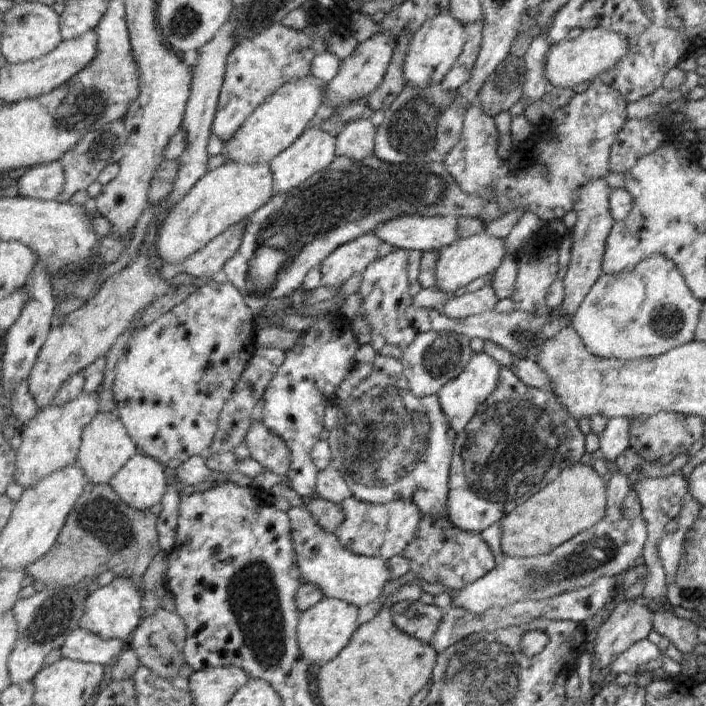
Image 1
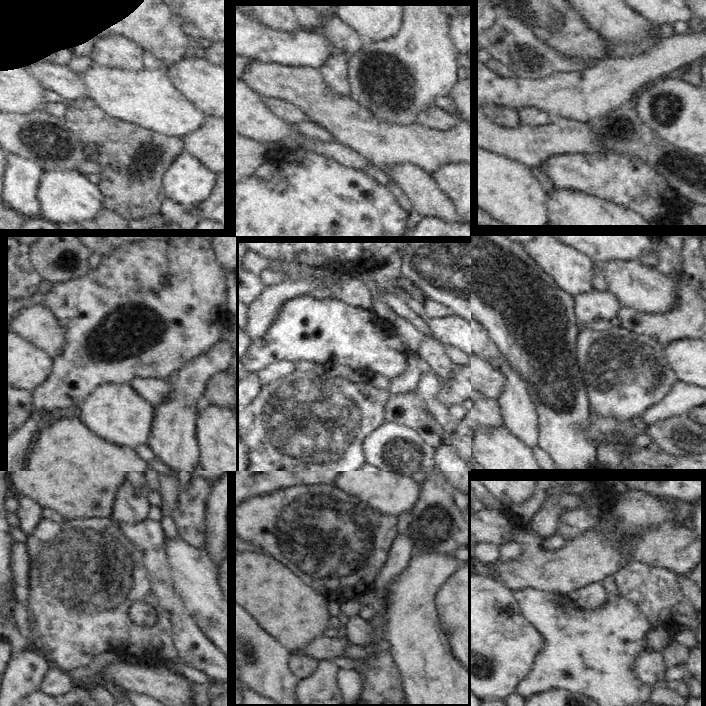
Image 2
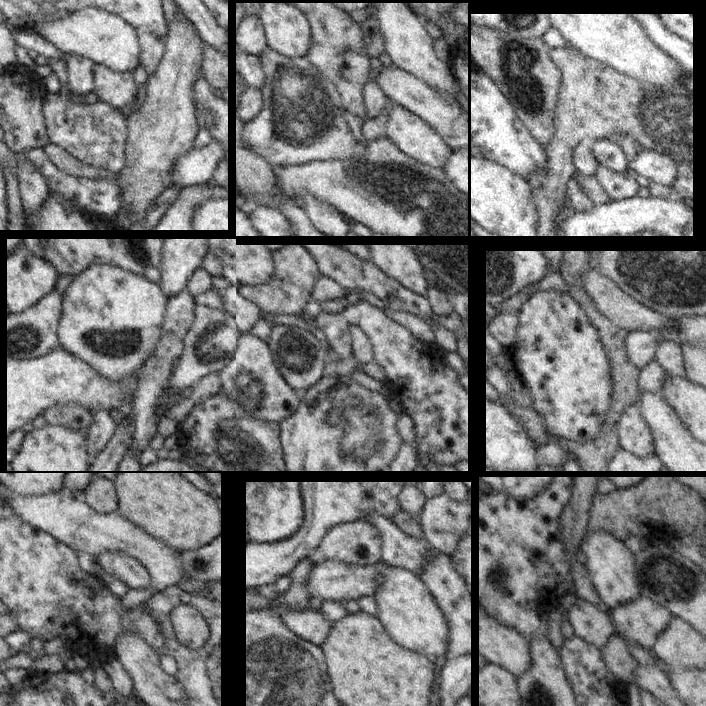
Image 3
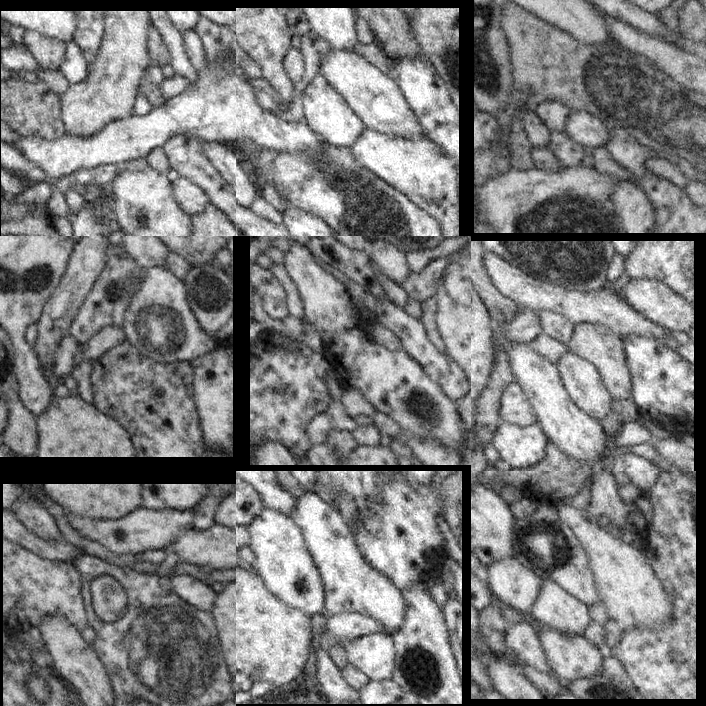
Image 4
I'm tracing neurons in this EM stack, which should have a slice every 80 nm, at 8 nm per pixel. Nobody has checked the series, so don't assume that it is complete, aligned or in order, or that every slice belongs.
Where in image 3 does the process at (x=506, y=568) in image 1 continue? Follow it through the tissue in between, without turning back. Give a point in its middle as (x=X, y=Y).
(x=67, y=518)

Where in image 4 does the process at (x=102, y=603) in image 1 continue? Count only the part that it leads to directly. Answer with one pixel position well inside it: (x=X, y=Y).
(x=491, y=525)

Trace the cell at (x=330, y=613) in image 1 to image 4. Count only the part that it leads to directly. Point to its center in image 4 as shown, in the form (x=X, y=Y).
(x=282, y=562)

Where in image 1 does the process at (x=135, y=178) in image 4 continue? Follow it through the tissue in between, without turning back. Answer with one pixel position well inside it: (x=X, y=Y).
(x=465, y=259)

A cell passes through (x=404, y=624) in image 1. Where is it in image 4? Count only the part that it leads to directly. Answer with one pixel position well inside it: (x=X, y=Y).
(x=196, y=594)

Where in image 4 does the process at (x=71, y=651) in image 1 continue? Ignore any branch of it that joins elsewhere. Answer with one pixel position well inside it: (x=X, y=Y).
(x=511, y=585)

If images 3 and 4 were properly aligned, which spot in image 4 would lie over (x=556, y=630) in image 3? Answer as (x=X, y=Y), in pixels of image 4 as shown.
(x=442, y=600)

